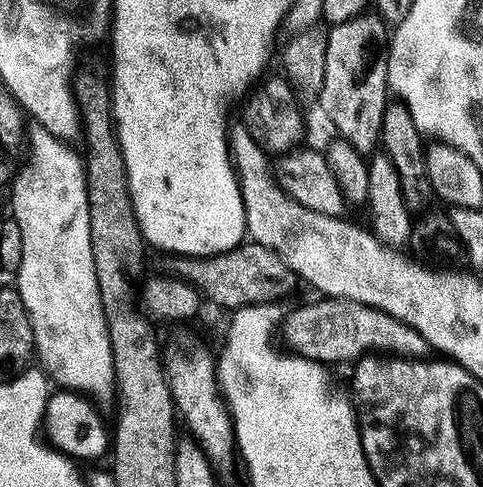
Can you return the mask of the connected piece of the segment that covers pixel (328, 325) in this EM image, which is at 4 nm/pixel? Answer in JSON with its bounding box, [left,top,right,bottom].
[281,297,429,367]

